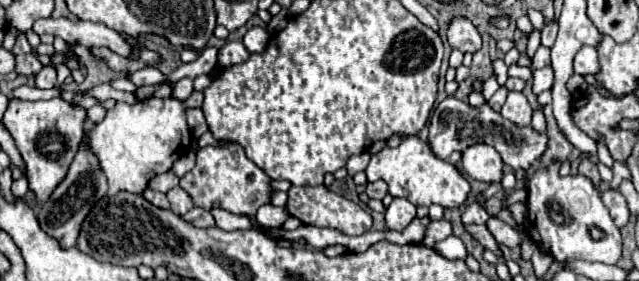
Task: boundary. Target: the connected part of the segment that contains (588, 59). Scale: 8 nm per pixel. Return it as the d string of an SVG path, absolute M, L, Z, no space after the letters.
M582 46L576 56L574 56L574 72L576 74L596 74L596 70L600 70L600 62L598 62L598 54L596 48L592 46Z

